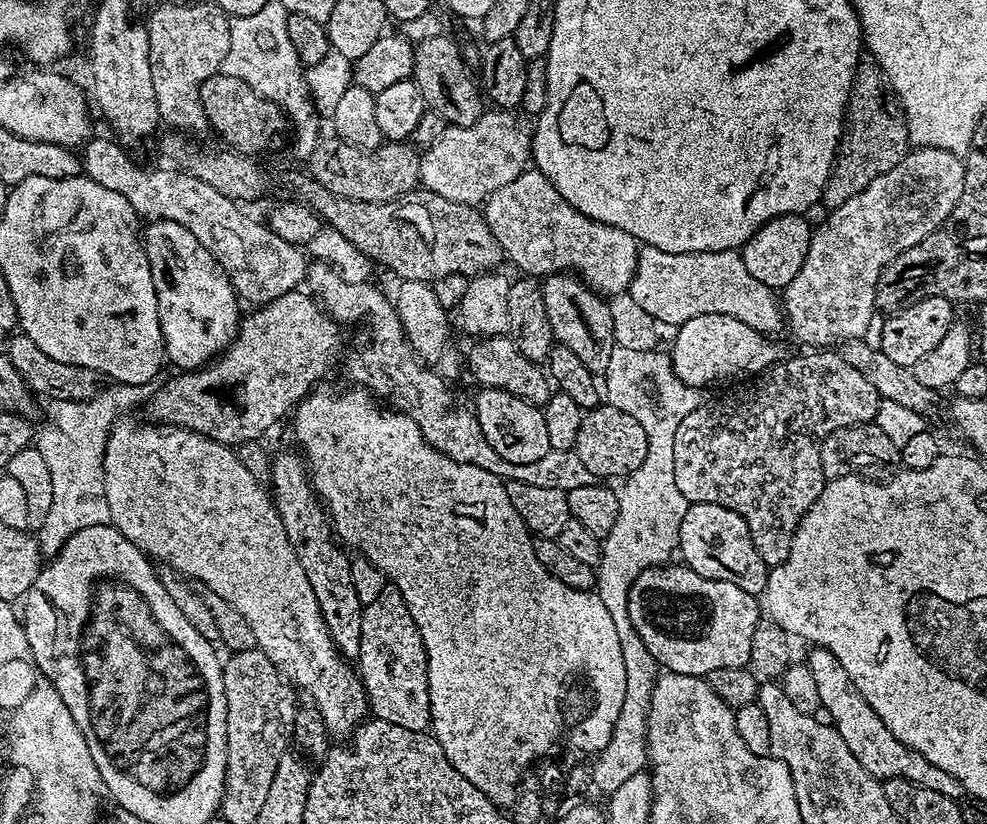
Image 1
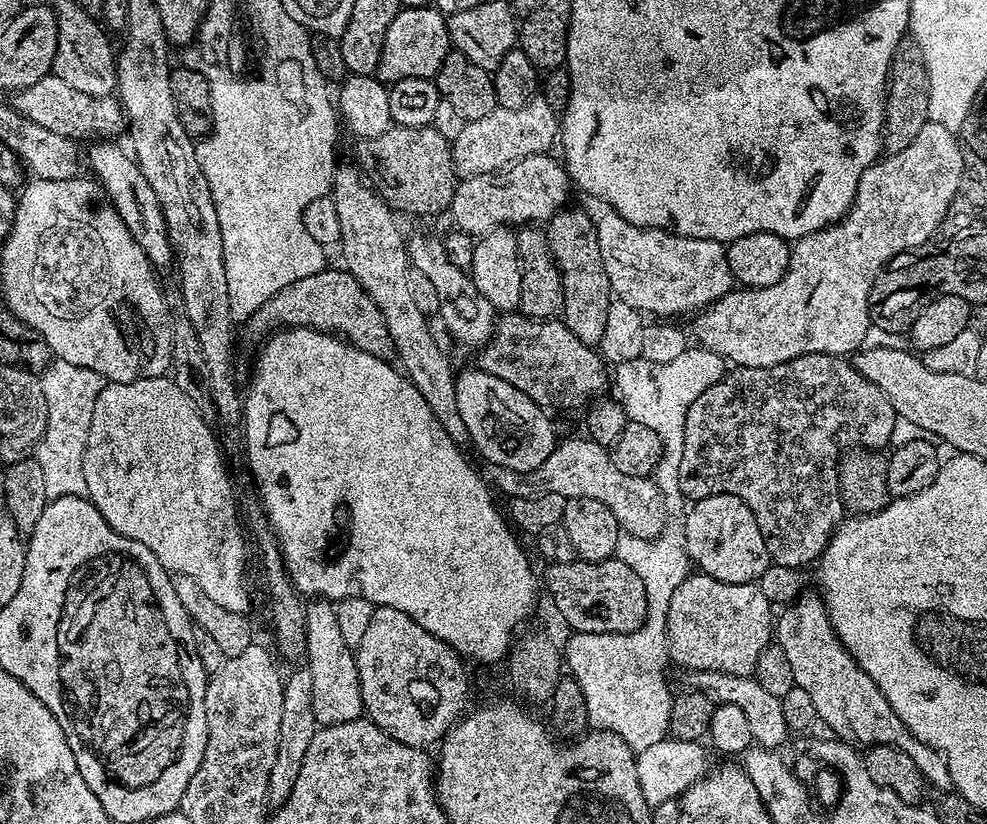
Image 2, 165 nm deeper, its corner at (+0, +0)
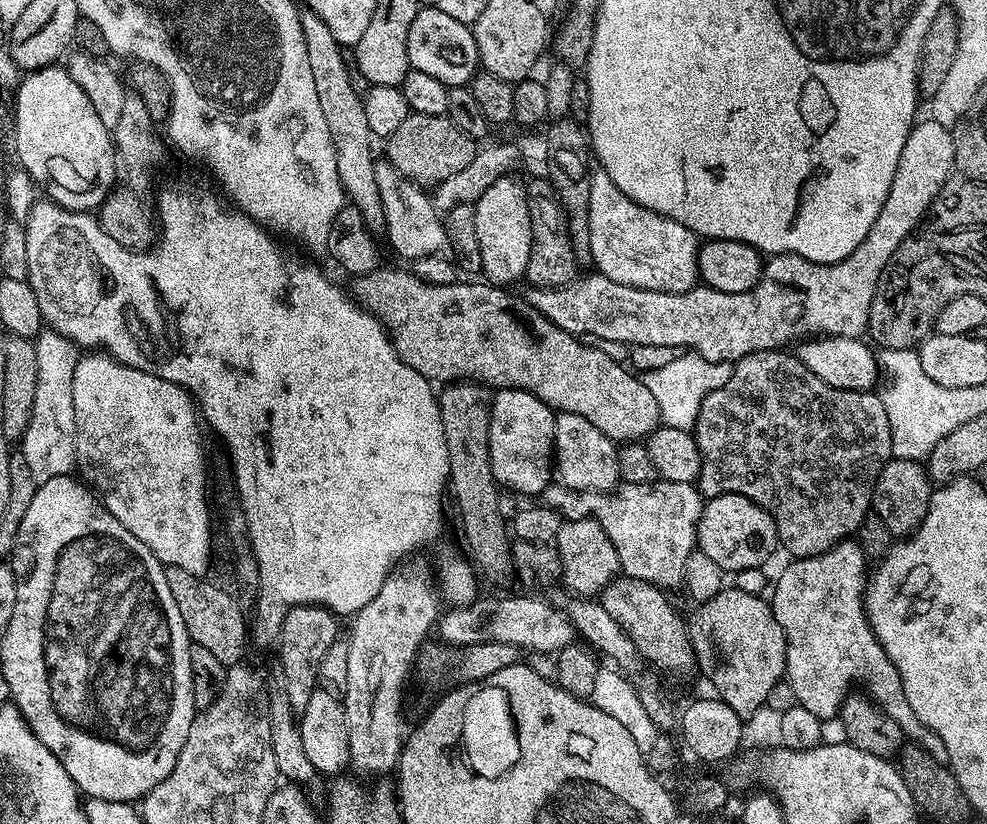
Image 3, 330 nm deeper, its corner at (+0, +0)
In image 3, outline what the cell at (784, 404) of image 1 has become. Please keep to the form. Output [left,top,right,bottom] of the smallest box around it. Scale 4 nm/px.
[694,348,893,557]

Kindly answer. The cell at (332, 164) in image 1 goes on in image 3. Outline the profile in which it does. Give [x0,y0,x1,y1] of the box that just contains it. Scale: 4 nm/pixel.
[384,111,478,186]

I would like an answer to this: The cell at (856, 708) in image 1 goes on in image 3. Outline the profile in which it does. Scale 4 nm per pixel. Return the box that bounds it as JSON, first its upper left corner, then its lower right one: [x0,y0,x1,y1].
[770,538,948,764]

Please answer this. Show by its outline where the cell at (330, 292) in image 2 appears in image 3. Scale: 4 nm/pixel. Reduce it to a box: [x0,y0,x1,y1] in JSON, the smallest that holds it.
[350,266,661,442]

